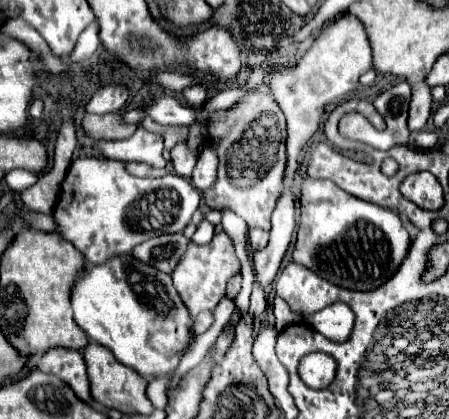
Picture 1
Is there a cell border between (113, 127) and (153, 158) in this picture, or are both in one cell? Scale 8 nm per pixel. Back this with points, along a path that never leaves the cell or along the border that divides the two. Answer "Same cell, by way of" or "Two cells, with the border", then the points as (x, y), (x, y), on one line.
Two cells, with the border (96, 144), (98, 142), (103, 141), (125, 140), (126, 138), (129, 138), (130, 136), (133, 136), (136, 133), (138, 126)

